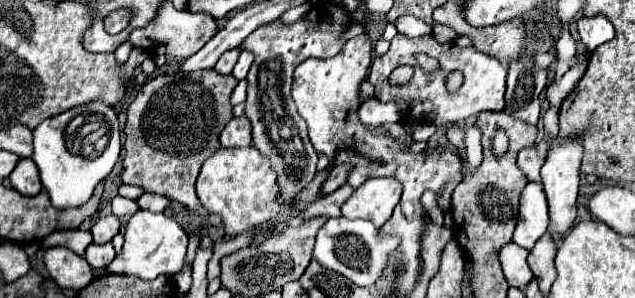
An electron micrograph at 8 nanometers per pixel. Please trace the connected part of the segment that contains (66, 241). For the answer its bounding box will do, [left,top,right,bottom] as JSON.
[43,229,93,255]

